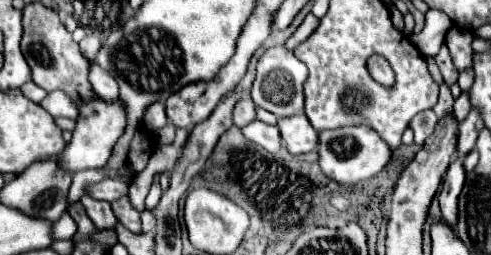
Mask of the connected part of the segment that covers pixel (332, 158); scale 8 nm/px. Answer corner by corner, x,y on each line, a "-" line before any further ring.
349,126
337,130
319,132
319,166
323,174
339,184
359,184
377,176
391,158
391,148
381,140
381,136
367,126

